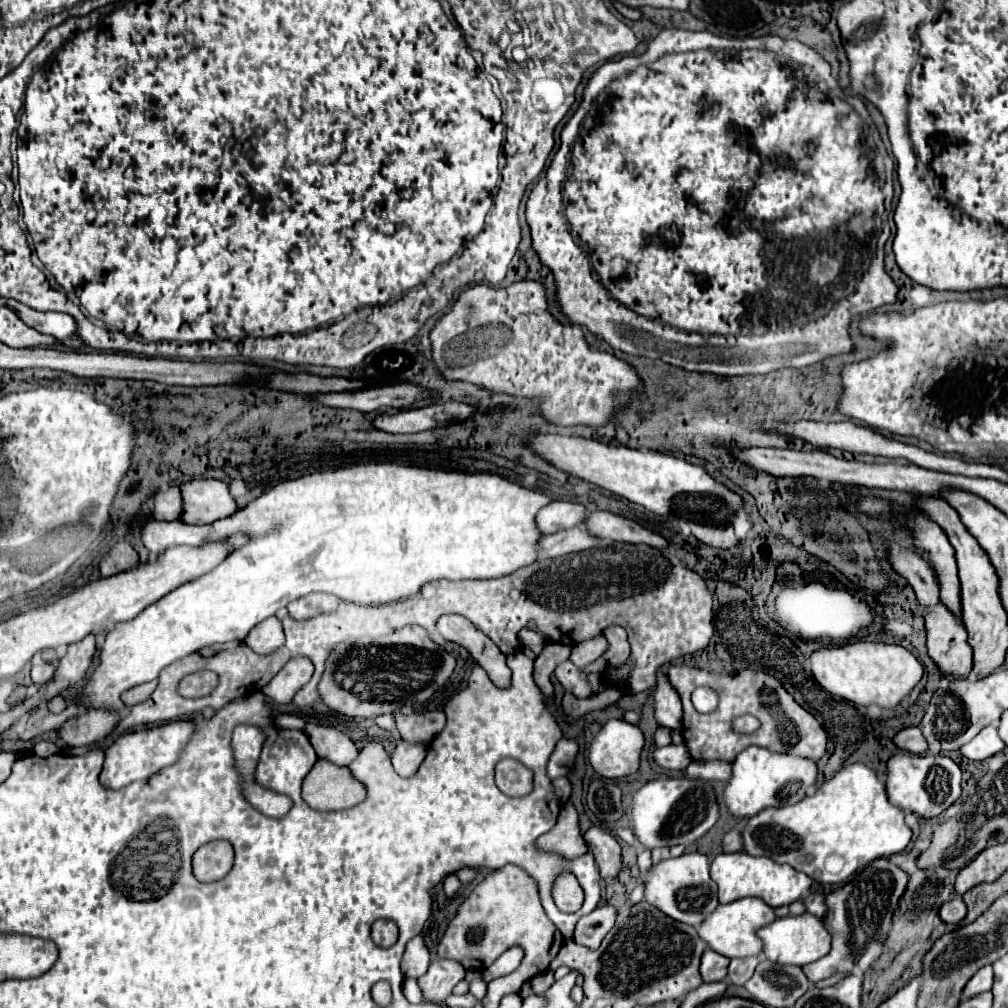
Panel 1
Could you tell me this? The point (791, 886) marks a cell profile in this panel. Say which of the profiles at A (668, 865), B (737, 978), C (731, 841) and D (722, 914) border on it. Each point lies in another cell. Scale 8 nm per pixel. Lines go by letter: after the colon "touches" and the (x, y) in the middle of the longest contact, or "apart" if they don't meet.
A: touches (713, 881)
B: apart
C: touches (732, 851)
D: touches (746, 897)

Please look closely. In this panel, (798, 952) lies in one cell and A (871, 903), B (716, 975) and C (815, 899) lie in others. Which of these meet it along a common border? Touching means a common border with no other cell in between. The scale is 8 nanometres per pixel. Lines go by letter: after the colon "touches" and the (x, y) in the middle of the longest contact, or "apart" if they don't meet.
A: touches (830, 945)
B: apart
C: touches (813, 915)

